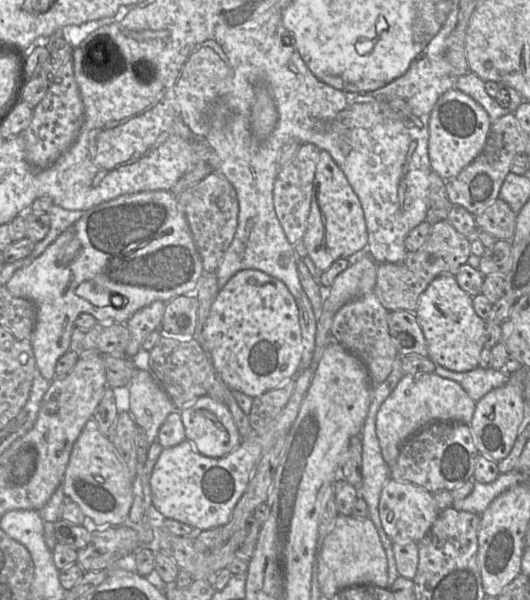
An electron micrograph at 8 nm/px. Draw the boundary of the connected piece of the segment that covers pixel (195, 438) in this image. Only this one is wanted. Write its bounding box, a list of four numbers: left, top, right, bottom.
[179,396,242,457]

